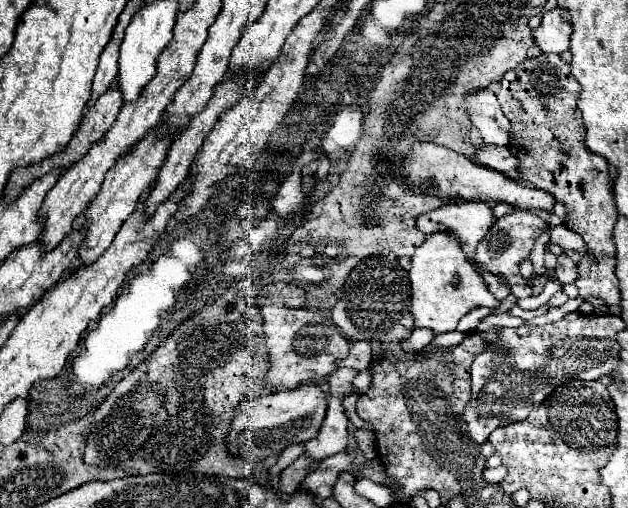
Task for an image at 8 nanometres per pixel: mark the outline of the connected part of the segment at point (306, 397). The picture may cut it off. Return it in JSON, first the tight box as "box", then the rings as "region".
{"box":[225,385,327,459],"region":[[[301,385],[293,391],[275,391],[263,397],[247,399],[237,405],[231,421],[231,429],[225,437],[229,453],[237,459],[267,459],[279,455],[289,445],[307,443],[315,439],[325,419],[327,399],[319,385]]]}

